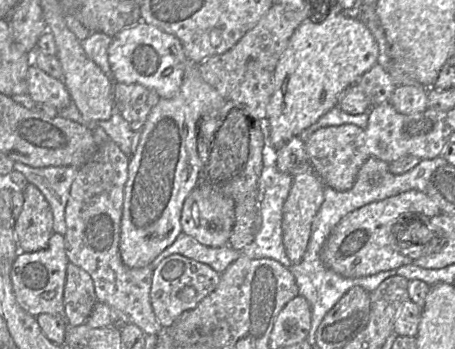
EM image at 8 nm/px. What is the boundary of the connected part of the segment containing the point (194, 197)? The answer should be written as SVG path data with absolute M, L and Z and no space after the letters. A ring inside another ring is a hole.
M196 187L184 201L180 221L182 231L201 244L222 247L228 245L234 226L235 203L229 197L216 192L204 192L200 187Z

